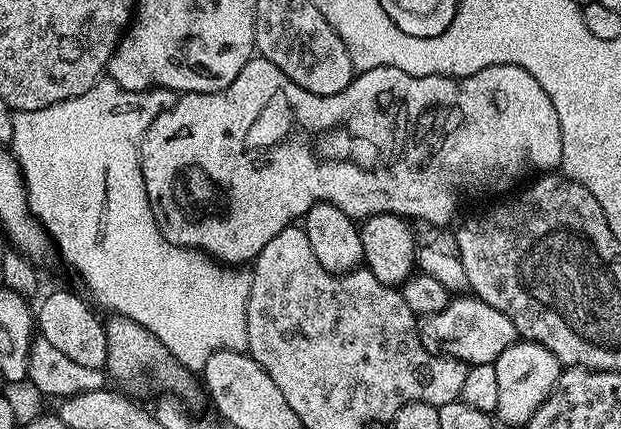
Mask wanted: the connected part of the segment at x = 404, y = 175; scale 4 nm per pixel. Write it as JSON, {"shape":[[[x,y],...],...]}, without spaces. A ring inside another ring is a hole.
{"shape":[[[254,58],[247,62],[247,66],[243,66],[243,70],[239,70],[239,78],[235,78],[231,86],[220,88],[217,92],[186,92],[178,95],[175,106],[159,114],[159,118],[155,118],[151,126],[147,126],[141,139],[143,182],[147,186],[147,198],[156,210],[162,234],[175,245],[204,250],[212,259],[225,266],[241,266],[256,260],[263,246],[267,246],[267,242],[271,242],[275,234],[300,221],[315,204],[334,204],[336,208],[344,208],[345,213],[354,218],[368,218],[379,214],[402,218],[425,216],[426,225],[445,226],[450,223],[449,216],[457,212],[457,200],[463,199],[465,195],[505,192],[512,184],[520,185],[521,176],[532,177],[538,170],[557,170],[560,166],[559,114],[553,112],[553,103],[545,95],[543,86],[539,86],[539,82],[531,78],[531,74],[510,64],[491,66],[487,72],[476,72],[464,78],[418,78],[384,67],[360,73],[359,78],[354,78],[336,96],[320,96],[297,86],[271,62],[264,58]]]}

